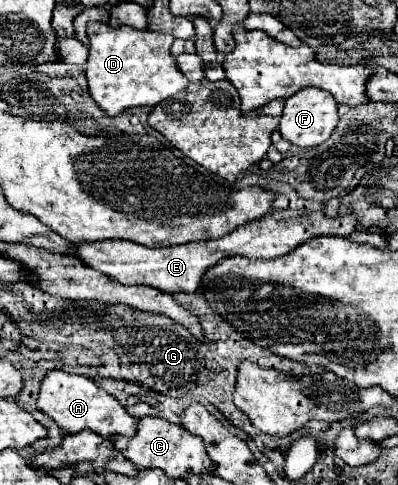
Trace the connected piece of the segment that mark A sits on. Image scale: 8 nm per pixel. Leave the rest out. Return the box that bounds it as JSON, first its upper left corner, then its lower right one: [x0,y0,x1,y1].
[36,369,138,437]

